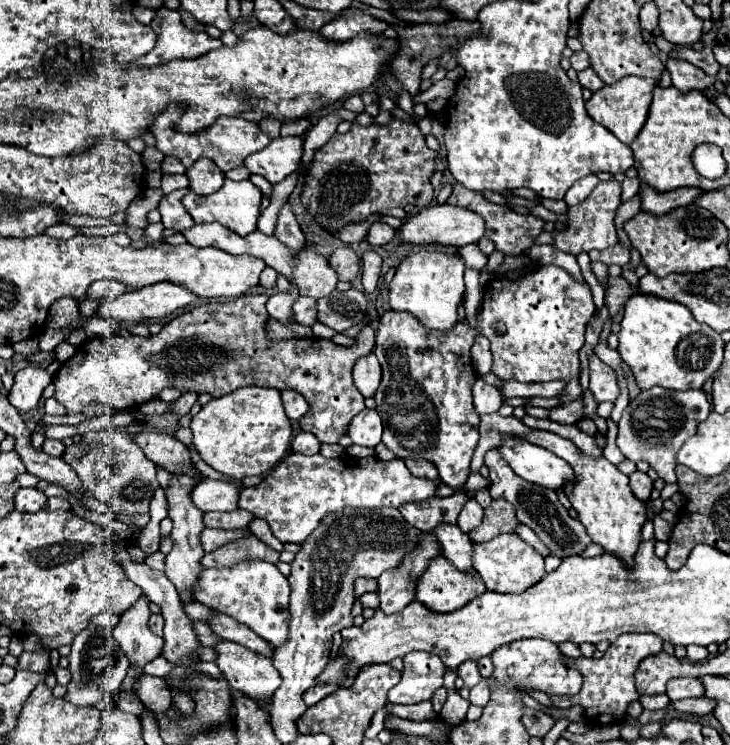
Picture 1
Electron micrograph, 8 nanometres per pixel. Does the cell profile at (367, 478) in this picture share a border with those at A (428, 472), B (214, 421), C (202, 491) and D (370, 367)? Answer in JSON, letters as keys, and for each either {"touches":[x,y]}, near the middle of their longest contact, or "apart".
{"A":{"touches":[417,476]},"B":{"touches":[273,468]},"C":{"touches":[238,498]},"D":"apart"}

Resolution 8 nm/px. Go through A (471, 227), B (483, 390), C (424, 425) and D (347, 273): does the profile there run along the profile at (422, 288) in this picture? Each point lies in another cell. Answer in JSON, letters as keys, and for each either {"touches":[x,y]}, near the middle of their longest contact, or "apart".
{"A":{"touches":[431,247]},"B":"apart","C":{"touches":[422,324]},"D":"apart"}

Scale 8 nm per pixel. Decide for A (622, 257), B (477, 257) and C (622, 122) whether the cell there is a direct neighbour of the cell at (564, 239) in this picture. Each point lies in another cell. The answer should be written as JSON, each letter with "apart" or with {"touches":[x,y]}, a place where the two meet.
{"A":{"touches":[604,249]},"B":"apart","C":"apart"}

